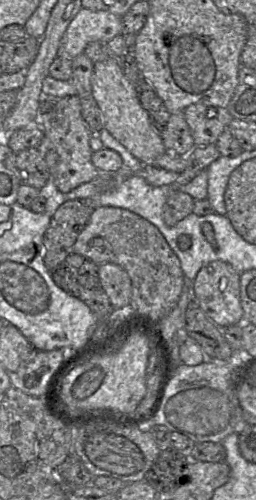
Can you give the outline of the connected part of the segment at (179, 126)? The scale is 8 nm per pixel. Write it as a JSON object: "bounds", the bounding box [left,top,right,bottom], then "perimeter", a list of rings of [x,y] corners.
{"bounds":[160,113,195,156],"perimeter":[[[183,113],[171,114],[167,125],[160,132],[160,135],[167,151],[175,155],[186,156],[195,147]]]}

